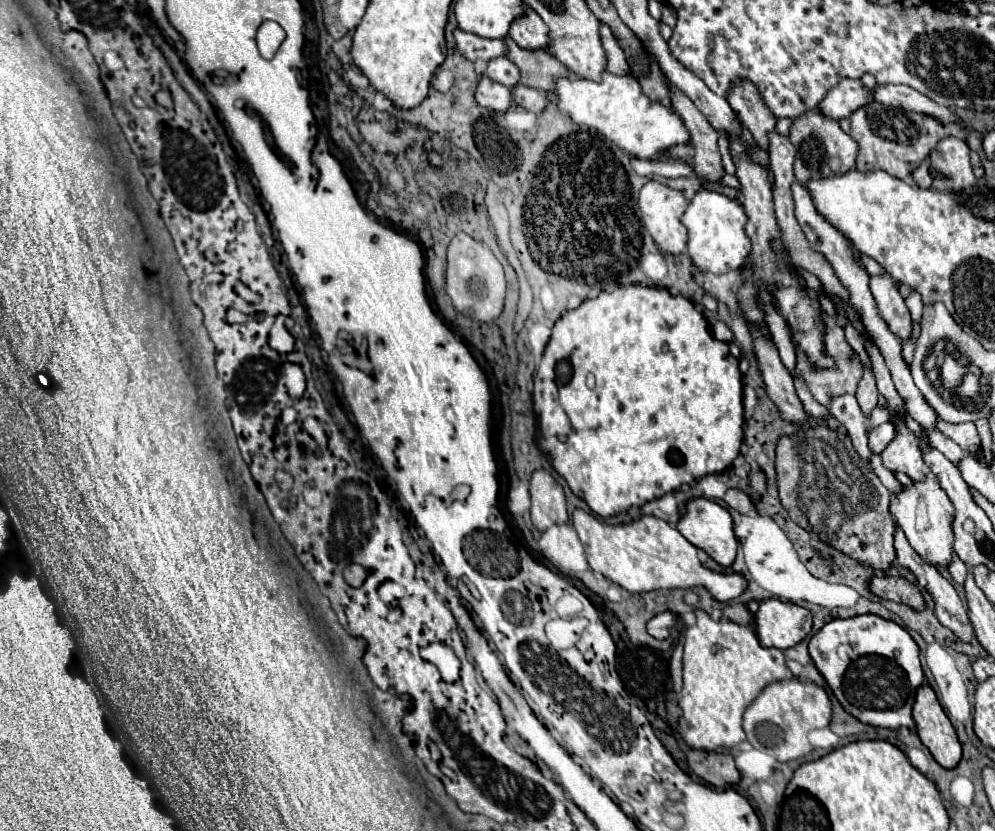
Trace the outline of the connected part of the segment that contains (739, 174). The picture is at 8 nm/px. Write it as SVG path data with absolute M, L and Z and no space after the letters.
M740 124L740 134L738 136L730 136L730 156L732 162L736 166L736 178L740 182L740 202L748 214L748 222L746 222L746 234L752 240L752 254L748 258L748 264L752 268L750 278L740 286L738 290L738 304L740 310L744 314L744 318L748 322L764 322L762 312L756 306L756 290L754 290L754 282L762 280L766 282L768 290L772 288L772 284L778 286L792 286L792 284L800 284L800 280L792 274L792 264L788 264L786 254L784 254L784 246L782 246L782 238L780 238L780 228L776 224L776 216L774 216L774 202L772 202L772 184L768 178L768 168L764 168L764 164L756 164L756 160L752 160L750 156L750 148L756 148L758 144L752 140L752 134L746 130L744 124Z

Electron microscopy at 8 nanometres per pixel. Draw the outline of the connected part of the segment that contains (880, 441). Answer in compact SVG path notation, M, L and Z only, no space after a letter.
M886 422L886 424L880 424L878 428L874 428L870 434L868 434L868 444L874 452L882 452L890 442L892 442L892 436L896 436L896 430L894 430L894 424Z

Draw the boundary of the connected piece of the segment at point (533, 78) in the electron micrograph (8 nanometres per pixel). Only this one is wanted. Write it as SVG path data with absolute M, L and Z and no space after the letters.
M506 38L508 44L508 58L520 68L522 72L522 84L528 84L528 88L540 88L546 94L556 92L556 80L560 76L570 76L568 68L560 64L554 56L546 52L530 52L516 46L512 38Z

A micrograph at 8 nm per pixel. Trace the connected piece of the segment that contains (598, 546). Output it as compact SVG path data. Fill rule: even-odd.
M576 508L572 514L572 524L586 548L590 568L632 594L660 588L706 586L718 602L728 602L746 590L746 580L742 576L716 574L704 568L698 560L698 548L692 546L676 528L670 528L656 516L640 516L634 522L612 526Z

